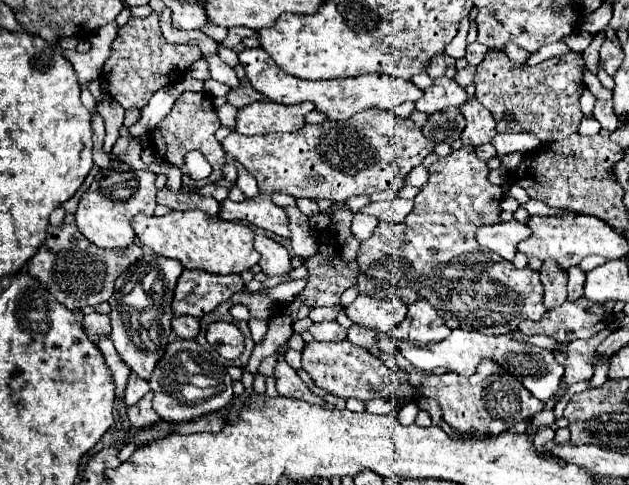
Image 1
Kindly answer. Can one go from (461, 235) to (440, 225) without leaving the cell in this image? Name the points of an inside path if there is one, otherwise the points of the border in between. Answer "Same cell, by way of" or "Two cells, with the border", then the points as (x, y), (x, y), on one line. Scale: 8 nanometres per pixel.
Same cell, by way of (450, 230)

